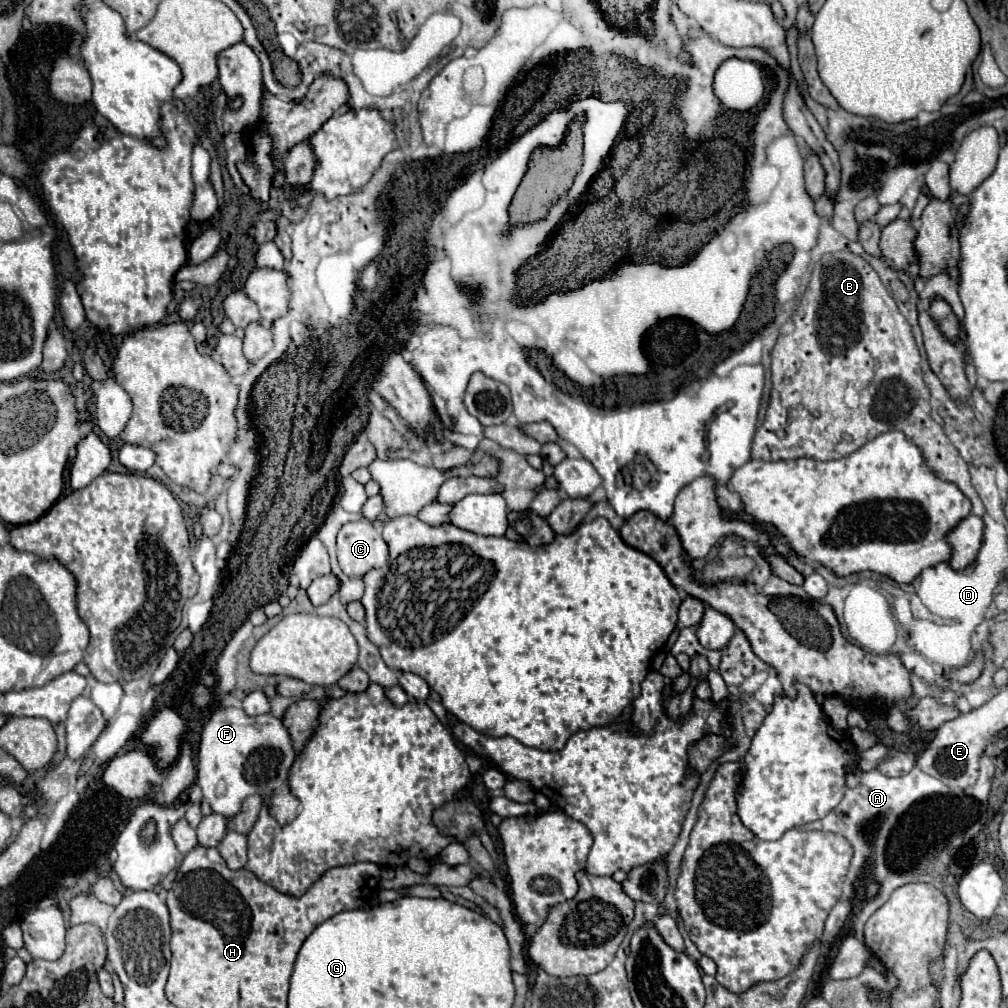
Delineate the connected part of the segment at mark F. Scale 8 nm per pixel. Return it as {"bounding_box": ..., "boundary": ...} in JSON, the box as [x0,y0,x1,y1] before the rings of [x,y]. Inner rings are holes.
{"bounding_box":[196,706,302,824],"boundary":[[[220,706],[212,712],[200,736],[196,782],[212,810],[226,818],[240,812],[240,804],[246,796],[262,794],[262,798],[270,798],[270,812],[274,818],[280,824],[286,824],[302,810],[300,801],[286,786],[286,776],[294,760],[296,754],[288,730],[278,718],[272,714],[246,716],[242,708]]]}

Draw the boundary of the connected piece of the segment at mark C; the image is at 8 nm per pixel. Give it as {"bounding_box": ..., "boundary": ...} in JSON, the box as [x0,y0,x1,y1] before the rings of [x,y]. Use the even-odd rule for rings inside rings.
{"bounding_box":[338,520,388,576],"boundary":[[[368,520],[348,522],[338,532],[338,562],[346,576],[364,576],[388,560],[388,544],[382,532]]]}

